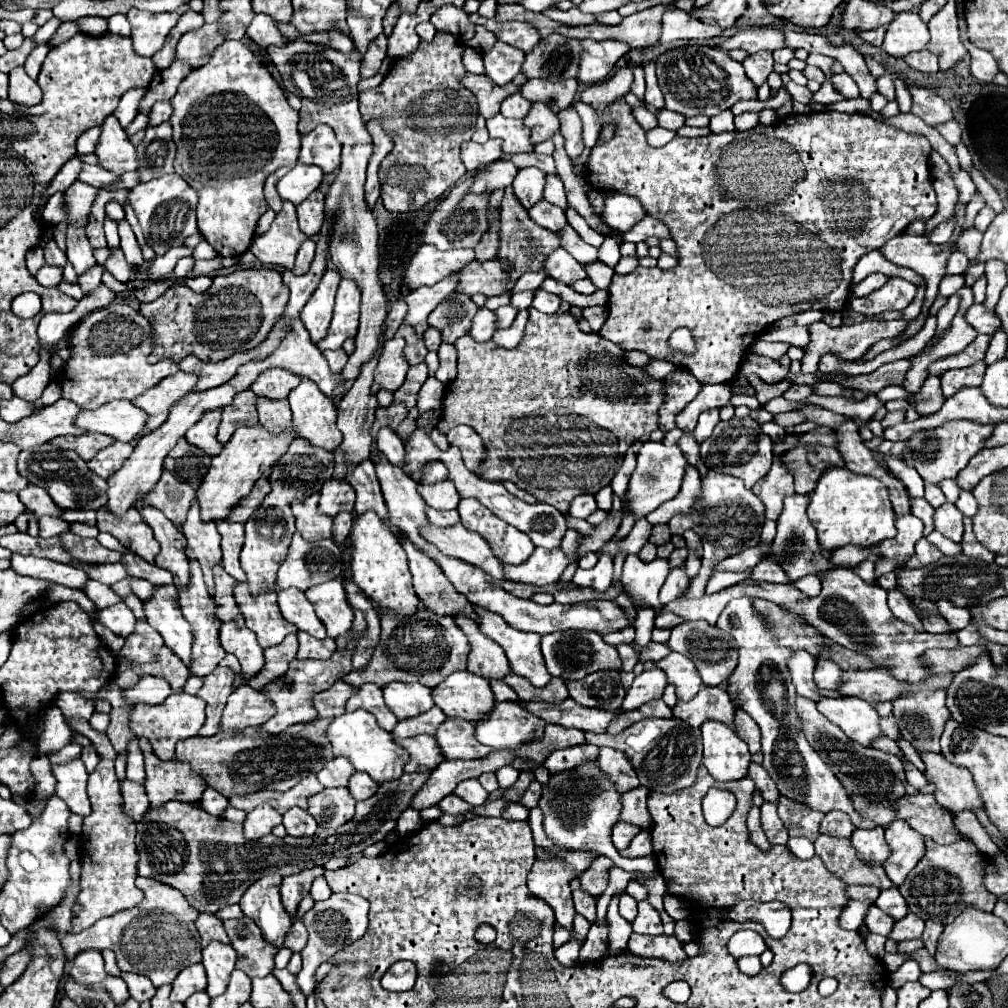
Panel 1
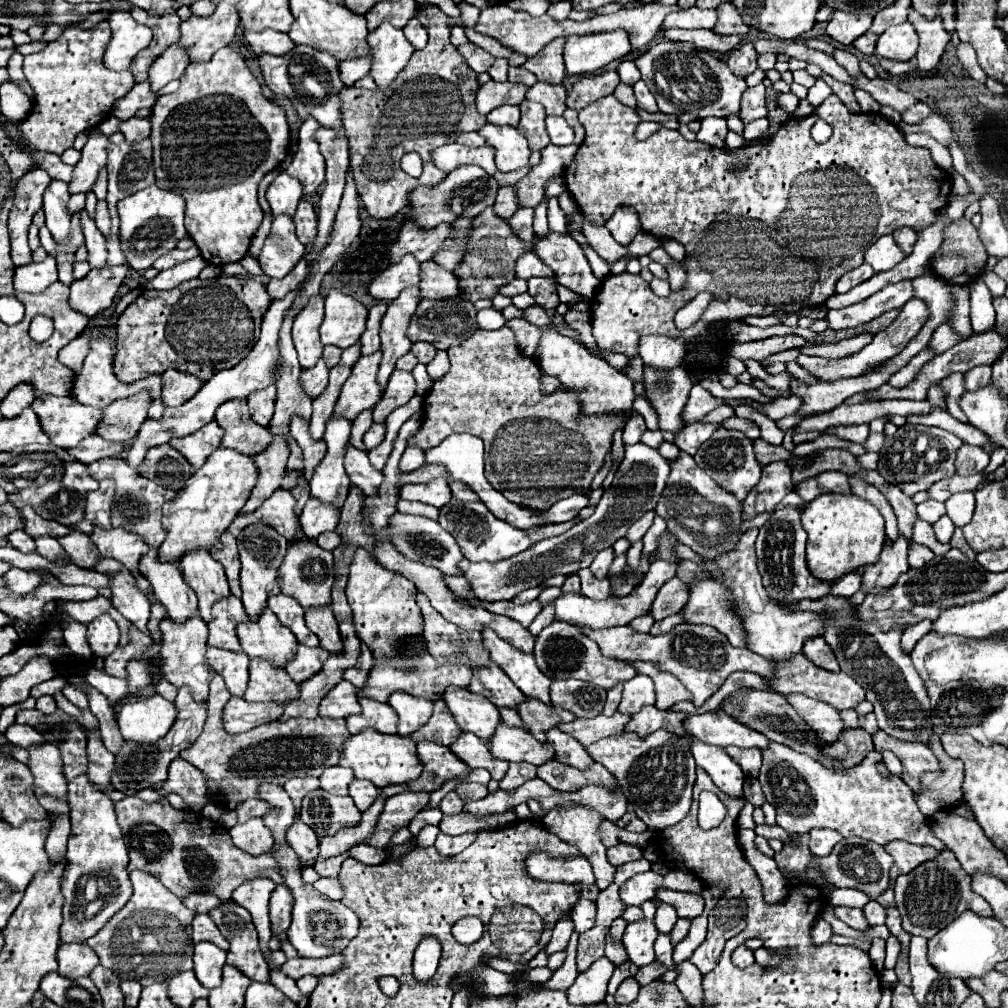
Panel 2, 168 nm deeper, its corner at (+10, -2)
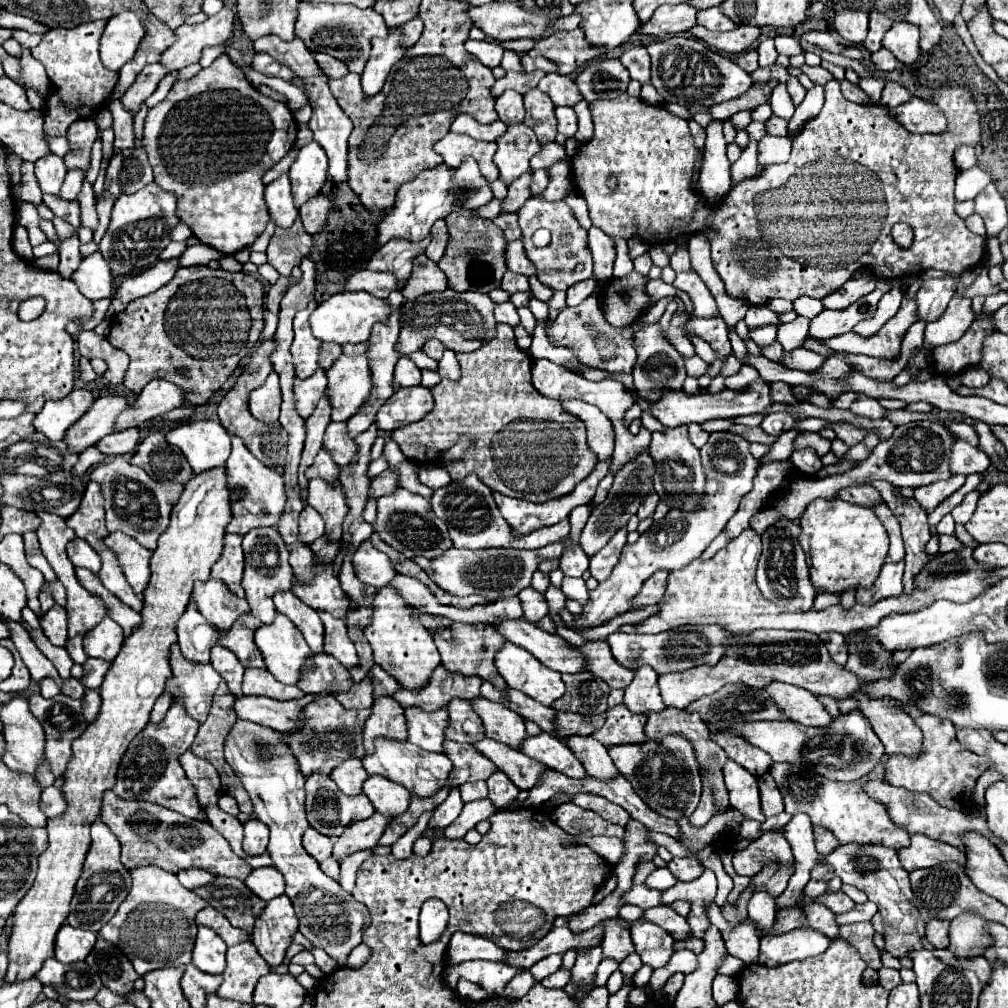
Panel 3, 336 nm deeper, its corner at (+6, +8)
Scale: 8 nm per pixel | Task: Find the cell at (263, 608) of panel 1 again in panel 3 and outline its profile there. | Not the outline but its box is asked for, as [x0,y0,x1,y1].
[256,614,312,684]

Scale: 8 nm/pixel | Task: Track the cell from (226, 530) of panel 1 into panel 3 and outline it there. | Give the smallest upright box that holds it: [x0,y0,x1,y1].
[212,534,244,598]

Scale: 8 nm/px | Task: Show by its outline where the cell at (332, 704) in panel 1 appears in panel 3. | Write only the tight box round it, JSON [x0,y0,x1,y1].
[336,677,374,708]

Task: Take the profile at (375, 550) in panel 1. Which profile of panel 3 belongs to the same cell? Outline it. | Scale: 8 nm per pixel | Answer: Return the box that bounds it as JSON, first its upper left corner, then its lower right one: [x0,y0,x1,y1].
[364,586,440,692]

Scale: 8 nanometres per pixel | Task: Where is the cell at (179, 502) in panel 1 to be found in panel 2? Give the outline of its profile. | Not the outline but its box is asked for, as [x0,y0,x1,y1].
[86,458,176,546]

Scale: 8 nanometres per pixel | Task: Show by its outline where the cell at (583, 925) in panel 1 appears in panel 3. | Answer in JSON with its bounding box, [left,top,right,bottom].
[540,970,570,988]

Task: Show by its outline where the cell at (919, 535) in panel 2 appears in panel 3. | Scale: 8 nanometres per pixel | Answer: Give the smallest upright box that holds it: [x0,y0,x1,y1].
[940,536,962,552]

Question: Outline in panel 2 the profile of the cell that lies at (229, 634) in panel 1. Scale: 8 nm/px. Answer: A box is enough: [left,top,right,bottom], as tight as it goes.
[206,646,250,696]

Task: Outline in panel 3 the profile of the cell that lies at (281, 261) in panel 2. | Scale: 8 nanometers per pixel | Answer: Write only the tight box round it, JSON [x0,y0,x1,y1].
[266,218,312,276]

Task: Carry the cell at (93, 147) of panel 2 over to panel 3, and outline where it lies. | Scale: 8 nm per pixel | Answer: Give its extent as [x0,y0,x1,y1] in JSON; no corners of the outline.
[58,170,84,202]

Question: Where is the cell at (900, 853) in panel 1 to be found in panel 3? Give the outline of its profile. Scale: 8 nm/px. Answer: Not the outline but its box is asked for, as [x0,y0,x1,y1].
[898,834,966,872]

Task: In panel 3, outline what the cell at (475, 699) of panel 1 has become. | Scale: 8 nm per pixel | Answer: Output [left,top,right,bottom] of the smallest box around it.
[472,698,528,750]

